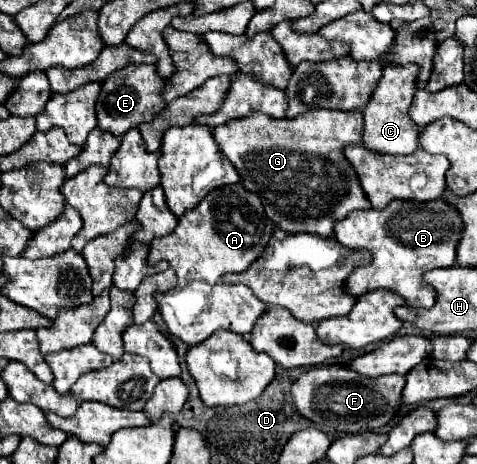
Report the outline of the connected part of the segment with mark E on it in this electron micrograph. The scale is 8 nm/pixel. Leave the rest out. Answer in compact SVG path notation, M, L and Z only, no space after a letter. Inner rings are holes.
M129 64L127 68L121 68L107 76L107 80L101 84L101 92L95 104L97 112L97 128L103 132L109 132L113 136L123 136L133 126L139 126L141 122L153 120L163 108L165 102L161 98L161 88L165 86L165 80L157 76L153 64Z

